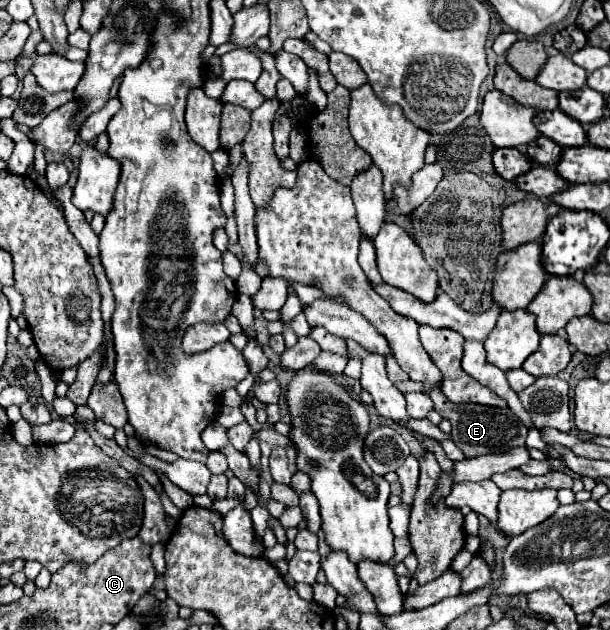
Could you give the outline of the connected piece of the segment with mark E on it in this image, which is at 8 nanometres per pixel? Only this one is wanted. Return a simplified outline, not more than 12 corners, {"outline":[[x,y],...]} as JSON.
{"outline":[[432,395],[450,439],[478,457],[526,445],[526,425],[504,407]]}

